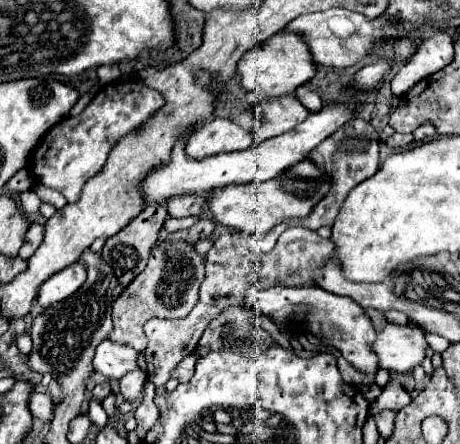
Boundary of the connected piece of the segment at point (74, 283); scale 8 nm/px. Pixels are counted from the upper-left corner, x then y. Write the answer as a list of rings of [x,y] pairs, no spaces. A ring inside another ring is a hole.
[[[75,262],[73,266],[67,266],[65,270],[57,272],[39,288],[37,302],[41,308],[49,308],[69,298],[83,282],[85,282],[85,268],[79,262]]]

